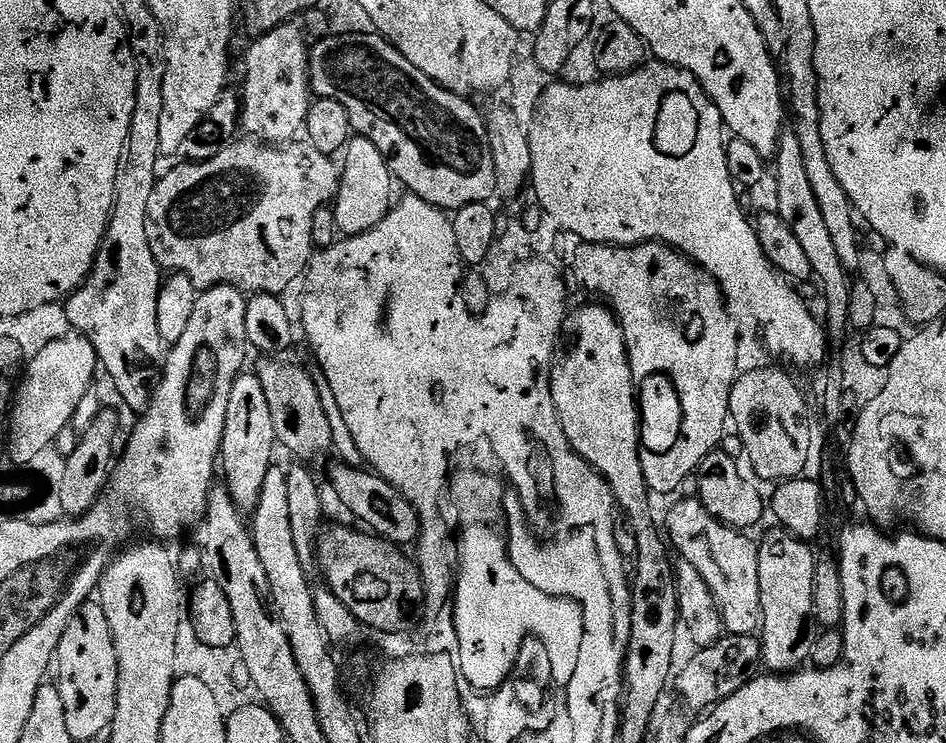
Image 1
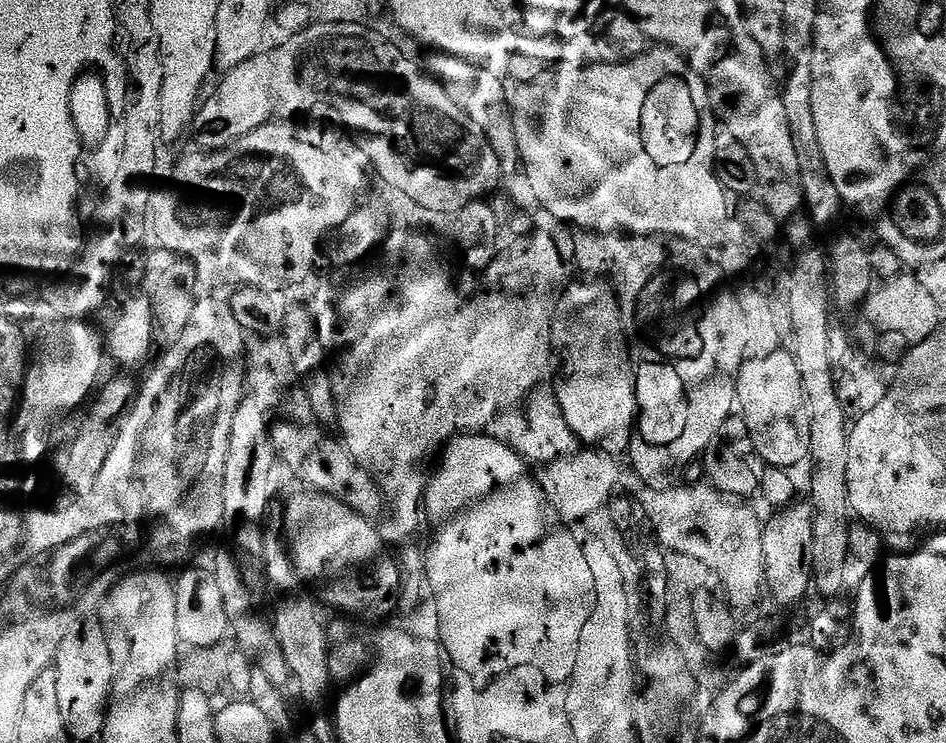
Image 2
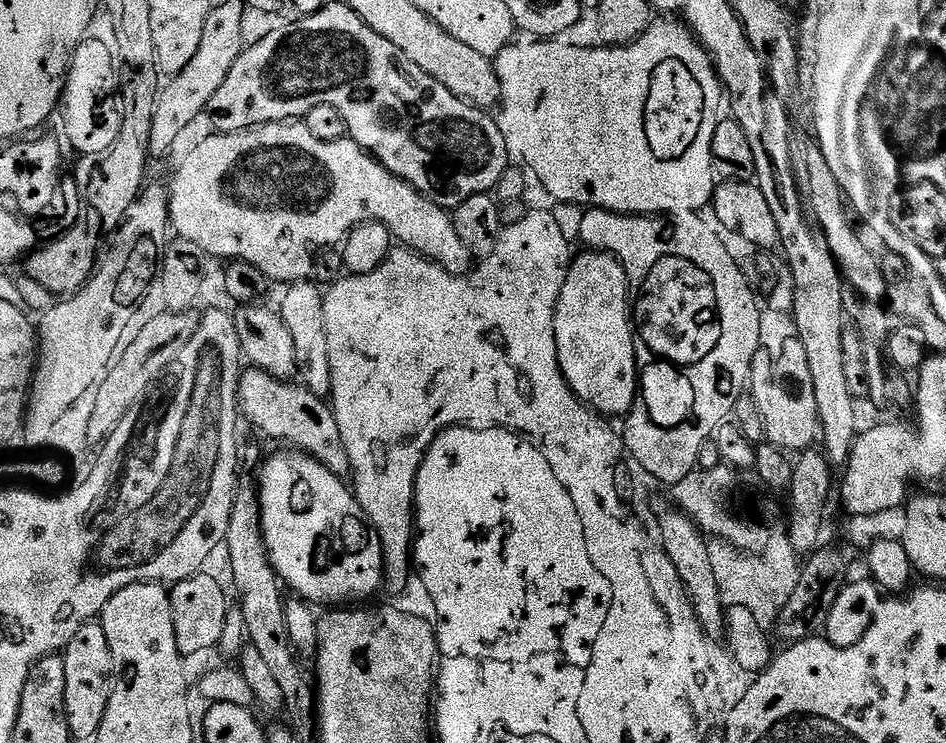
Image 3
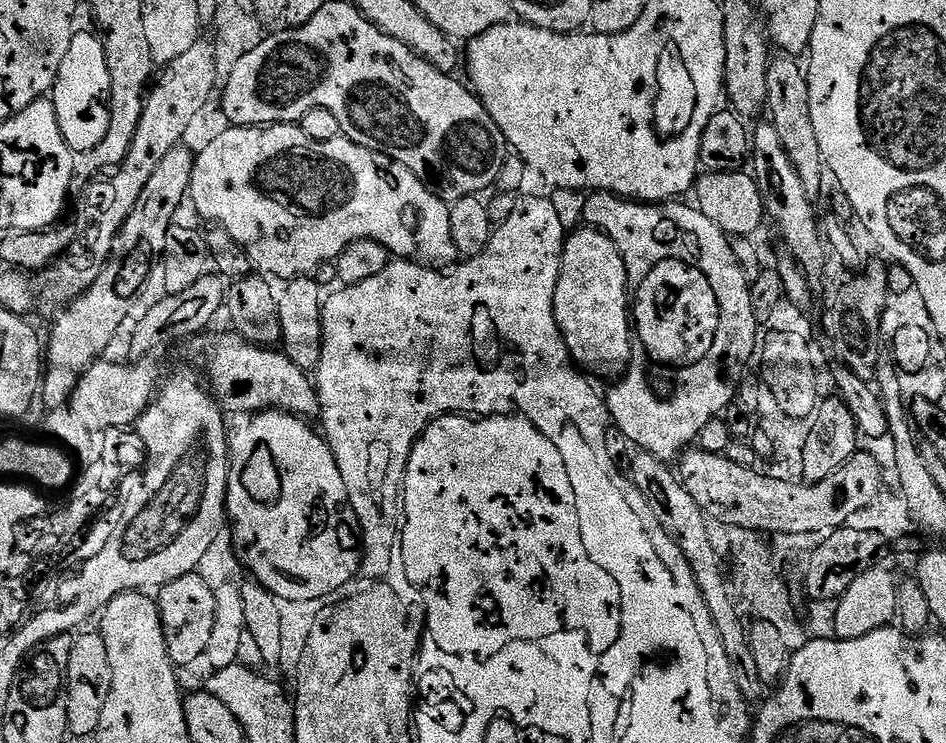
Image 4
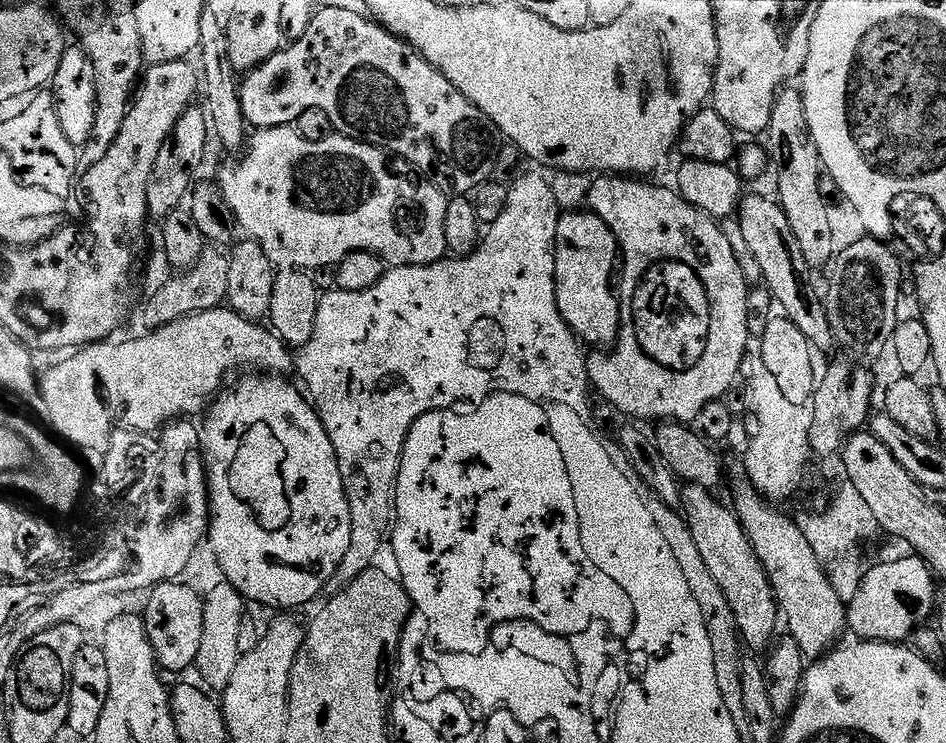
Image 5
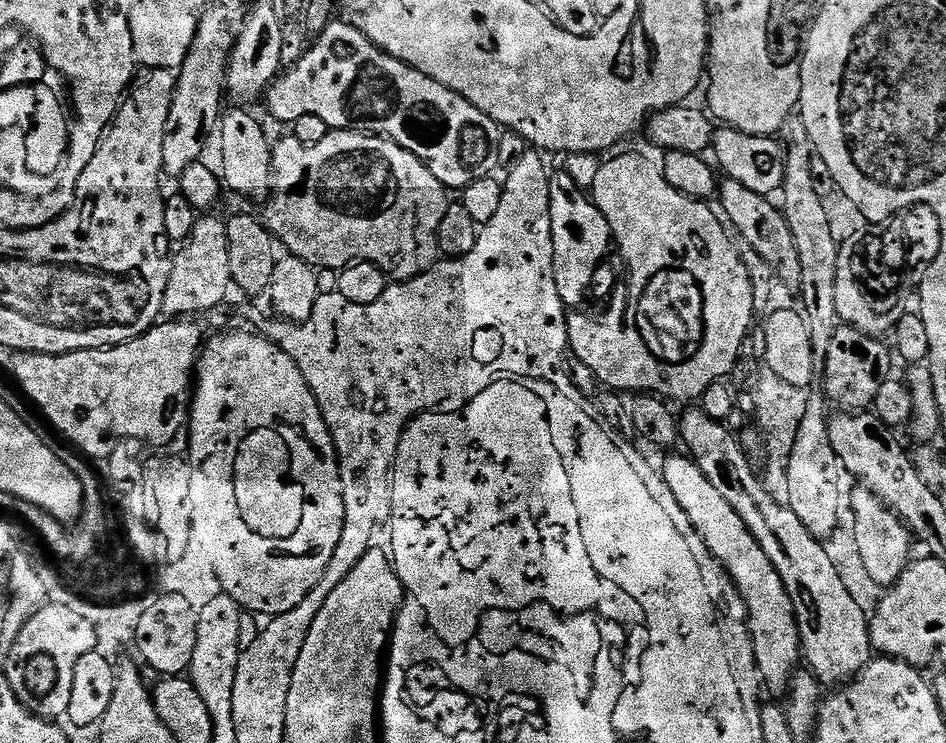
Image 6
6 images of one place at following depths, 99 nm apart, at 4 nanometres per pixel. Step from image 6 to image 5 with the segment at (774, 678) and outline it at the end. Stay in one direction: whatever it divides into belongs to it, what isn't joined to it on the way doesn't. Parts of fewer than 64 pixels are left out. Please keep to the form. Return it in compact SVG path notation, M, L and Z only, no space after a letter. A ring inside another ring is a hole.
M684 484L680 490L679 507L688 525L690 534L694 538L694 546L698 546L698 554L702 554L702 562L706 562L706 570L710 570L710 578L718 582L722 594L732 611L732 617L736 619L736 630L742 641L743 647L748 648L749 653L767 653L777 639L776 620L781 619L782 613L776 603L776 596L772 592L772 584L768 581L766 570L746 534L746 530L740 524L740 520L735 511L727 503L719 504L715 500L713 493L709 489L698 486L697 484Z

